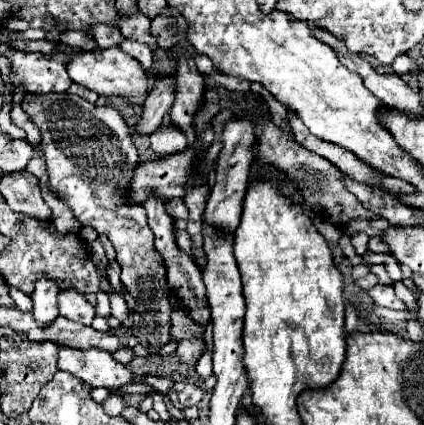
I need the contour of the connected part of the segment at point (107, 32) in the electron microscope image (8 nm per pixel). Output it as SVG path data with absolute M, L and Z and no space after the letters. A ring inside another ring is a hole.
M97 23L97 25L89 27L89 31L91 31L91 37L95 39L99 49L109 49L109 47L115 47L123 41L123 35L121 35L119 27L115 27L115 25Z

